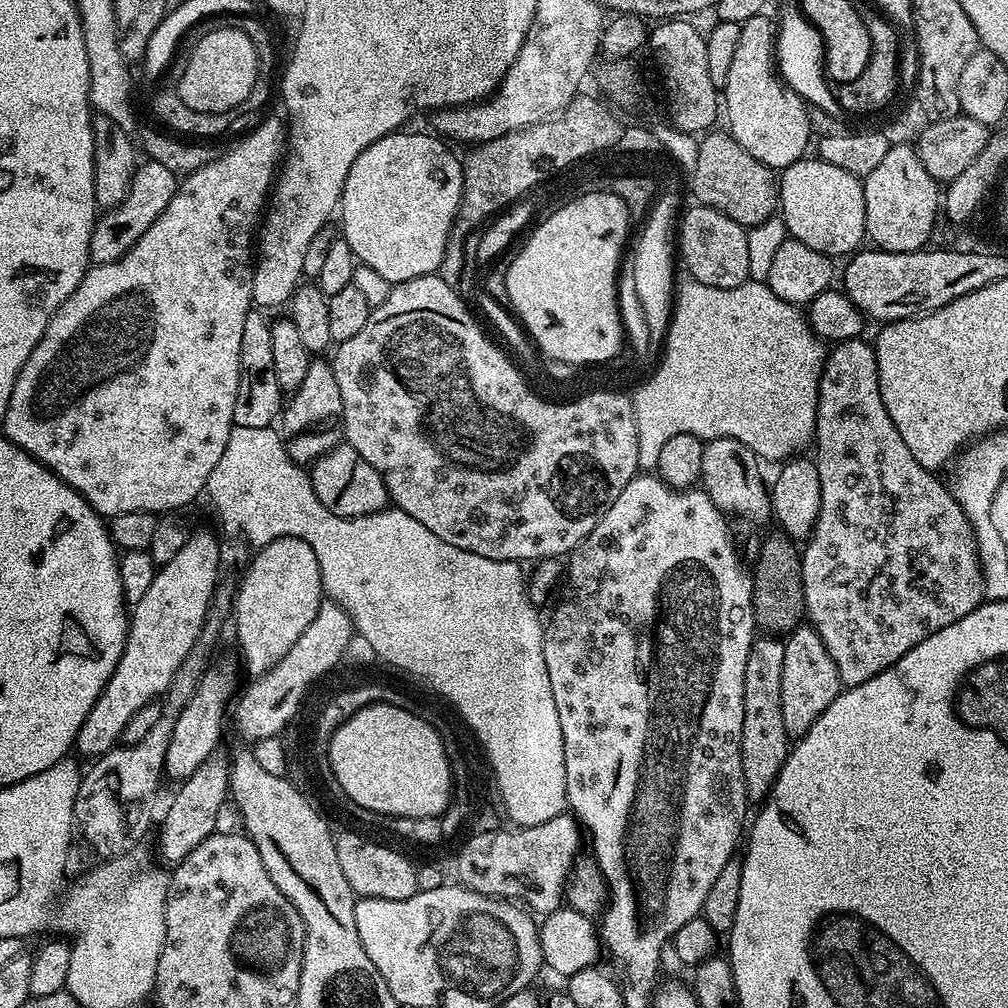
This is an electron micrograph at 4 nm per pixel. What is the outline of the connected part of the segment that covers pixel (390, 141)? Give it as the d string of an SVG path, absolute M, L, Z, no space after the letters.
M408 131L392 132L389 136L378 138L378 142L366 146L366 150L354 158L354 166L350 166L350 174L346 174L338 205L338 218L340 216L344 223L342 238L357 261L378 270L378 274L391 284L431 276L439 269L464 185L461 157L456 157L443 139L427 136L424 132Z

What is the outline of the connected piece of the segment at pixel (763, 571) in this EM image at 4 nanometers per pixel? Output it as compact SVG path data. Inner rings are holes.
M773 530L760 540L760 551L754 557L756 572L754 568L751 578L752 613L756 615L756 626L761 633L787 634L799 628L805 619L801 555L797 541L791 540L785 532Z

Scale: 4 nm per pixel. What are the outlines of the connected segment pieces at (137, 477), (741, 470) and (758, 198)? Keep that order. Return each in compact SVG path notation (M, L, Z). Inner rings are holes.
M283 119L264 120L253 132L248 132L228 153L217 155L206 166L194 170L179 181L170 206L152 223L150 230L122 258L109 264L97 264L89 267L88 273L78 282L74 294L58 306L50 318L38 346L26 358L14 390L10 394L10 406L6 418L2 421L3 435L8 437L26 454L45 464L62 482L66 482L101 517L111 518L118 514L131 512L155 512L172 514L175 508L184 508L195 502L207 489L210 470L222 458L226 442L234 427L234 402L238 394L240 377L240 351L242 350L242 325L246 323L246 314L253 311L252 274L254 271L254 237L266 208L266 201L274 187L282 157L286 151L286 124Z
M718 438L705 443L702 454L703 491L718 506L721 512L736 516L749 516L752 520L769 519L770 492L766 487L766 480L760 477L761 461L742 442L730 438Z
M709 131L698 146L698 162L690 174L695 203L718 210L747 229L754 228L771 219L777 211L777 173L758 162L727 131L716 131Z

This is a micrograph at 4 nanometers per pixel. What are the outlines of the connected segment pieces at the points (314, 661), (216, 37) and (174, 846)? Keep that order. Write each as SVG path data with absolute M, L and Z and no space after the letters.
M325 602L320 605L318 614L314 618L314 622L310 622L310 626L306 626L306 630L302 630L302 638L298 638L298 642L294 642L294 646L290 646L290 650L286 650L286 654L278 661L269 672L263 672L261 676L255 677L251 681L252 685L239 693L238 699L234 704L234 712L236 708L236 728L245 736L249 742L255 742L262 738L270 738L271 736L280 736L289 724L297 719L296 711L300 708L300 703L304 700L304 695L308 692L308 687L315 682L319 676L324 676L336 663L346 656L348 643L351 642L354 635L352 619L346 614L346 610L342 610L342 606Z
M219 28L210 30L210 34L194 46L194 54L190 54L190 62L186 62L186 70L174 91L180 95L182 102L186 102L186 106L190 106L190 110L235 113L246 98L250 98L250 90L254 90L259 79L260 63L254 42L250 42L242 30Z
M223 751L213 752L190 778L179 785L176 797L168 804L168 809L164 812L164 821L160 824L160 856L164 860L169 860L169 865L175 866L180 863L198 842L202 842L207 836L217 831L216 819L220 816L220 807L224 804L224 799L229 799L230 793L228 783L230 782L230 760L227 755L223 756Z

